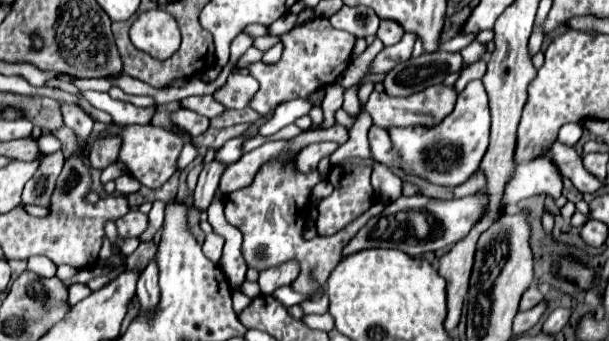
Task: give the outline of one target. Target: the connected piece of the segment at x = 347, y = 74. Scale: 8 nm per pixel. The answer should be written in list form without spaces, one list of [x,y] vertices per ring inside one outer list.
[[[375,39],[359,57],[355,57],[355,59],[349,63],[349,67],[347,67],[347,69],[343,71],[343,75],[337,79],[337,83],[347,89],[347,87],[351,87],[355,81],[361,81],[361,79],[365,77],[365,73],[367,73],[369,61],[371,61],[381,49],[383,49],[381,39]]]

